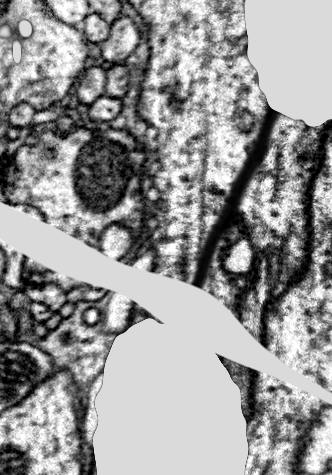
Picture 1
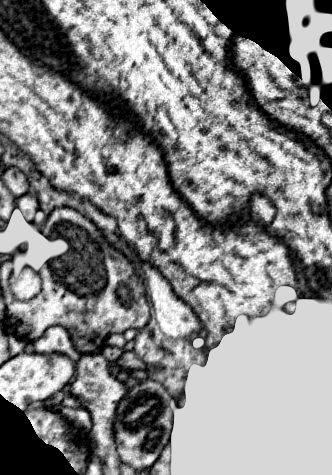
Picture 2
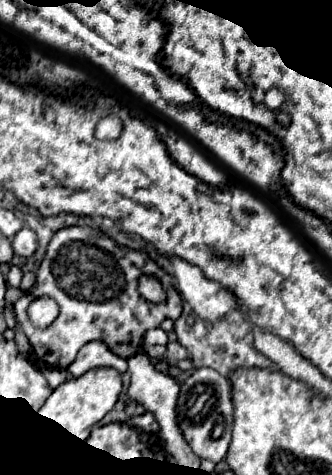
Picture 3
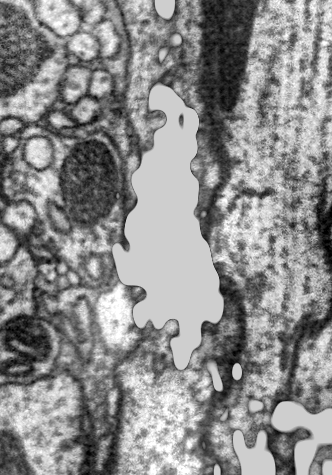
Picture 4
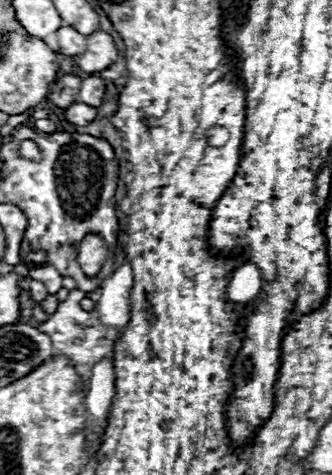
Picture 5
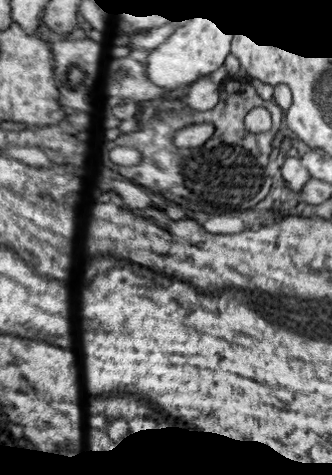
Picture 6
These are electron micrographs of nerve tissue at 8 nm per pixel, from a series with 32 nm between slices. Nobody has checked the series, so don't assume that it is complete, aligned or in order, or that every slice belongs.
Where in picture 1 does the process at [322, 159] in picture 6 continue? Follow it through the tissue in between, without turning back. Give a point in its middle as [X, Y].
[93, 83]

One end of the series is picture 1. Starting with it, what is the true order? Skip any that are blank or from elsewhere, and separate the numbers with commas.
1, 5, 3, 2, 4, 6

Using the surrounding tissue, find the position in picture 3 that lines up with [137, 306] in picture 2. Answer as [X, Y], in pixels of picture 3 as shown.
[166, 296]

